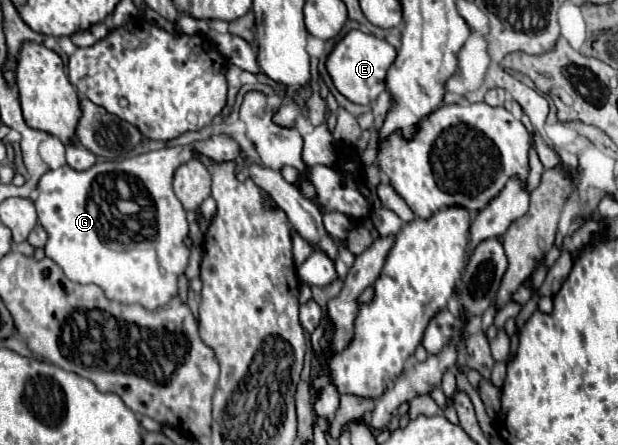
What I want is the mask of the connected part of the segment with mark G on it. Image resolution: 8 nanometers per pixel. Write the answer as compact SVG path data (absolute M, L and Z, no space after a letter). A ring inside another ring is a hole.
M213 135L207 141L197 141L185 147L165 147L159 151L127 157L123 161L97 161L87 171L75 171L69 165L57 171L47 171L37 183L39 195L35 199L39 223L47 231L45 255L63 269L67 279L81 285L93 283L101 287L105 297L111 301L119 301L123 305L139 303L147 311L157 311L165 307L177 295L177 281L185 273L191 255L185 245L185 239L189 237L187 213L173 191L173 173L179 165L187 163L193 157L193 149L215 161L239 159L241 155L239 143L233 141L229 135ZM119 177L125 179L131 187L131 203L135 203L135 209L139 211L121 211L123 205L119 203L123 201L115 191L115 179Z

